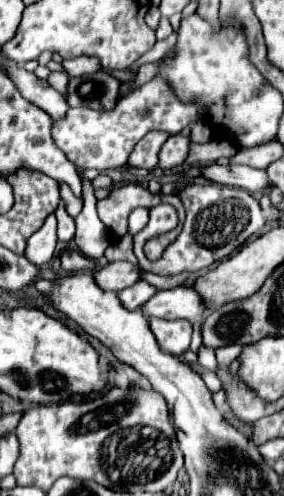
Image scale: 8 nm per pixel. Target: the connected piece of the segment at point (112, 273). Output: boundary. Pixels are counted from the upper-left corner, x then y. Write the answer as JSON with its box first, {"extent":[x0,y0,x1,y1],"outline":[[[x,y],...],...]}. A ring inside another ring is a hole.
{"extent":[92,262,140,292],"outline":[[[110,262],[94,272],[92,278],[96,280],[96,284],[100,284],[100,288],[118,292],[140,280],[140,268],[128,262]]]}

